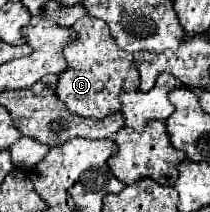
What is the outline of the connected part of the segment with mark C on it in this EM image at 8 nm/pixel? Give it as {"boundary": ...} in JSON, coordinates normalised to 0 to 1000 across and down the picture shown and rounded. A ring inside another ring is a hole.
{"boundary":[[[390,80],[343,118],[343,146],[362,156],[362,175],[324,212],[305,212],[305,278],[324,297],[324,325],[276,354],[267,448],[343,533],[381,552],[486,561],[514,533],[571,514],[562,448],[581,420],[638,429],[667,401],[629,250],[552,222],[552,193],[533,184],[495,99]]]}

